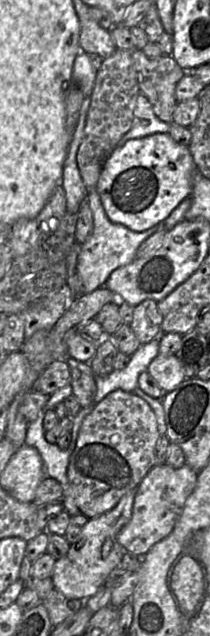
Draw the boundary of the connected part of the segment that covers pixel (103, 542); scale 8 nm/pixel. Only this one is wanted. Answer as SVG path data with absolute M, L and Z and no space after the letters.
M136 489L125 494L111 510L90 518L83 527L77 541L71 544L68 553L54 564L52 581L56 590L68 598L87 600L105 584L110 573L120 566L124 548L118 543L119 532L132 517Z

